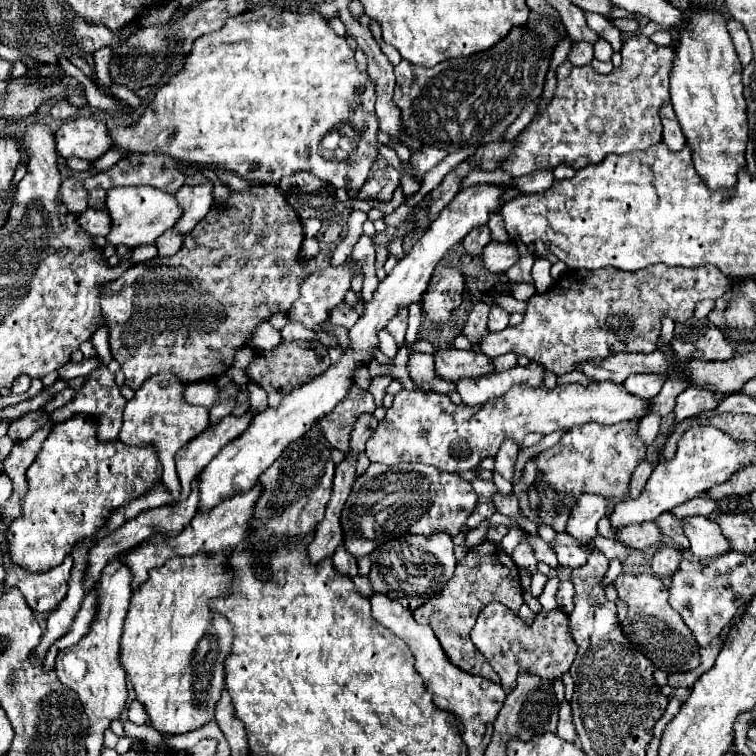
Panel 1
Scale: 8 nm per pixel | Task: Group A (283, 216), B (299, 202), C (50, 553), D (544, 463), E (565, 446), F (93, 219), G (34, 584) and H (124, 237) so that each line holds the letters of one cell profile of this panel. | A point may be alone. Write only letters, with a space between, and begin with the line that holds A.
A
B
C
D E
F
G
H

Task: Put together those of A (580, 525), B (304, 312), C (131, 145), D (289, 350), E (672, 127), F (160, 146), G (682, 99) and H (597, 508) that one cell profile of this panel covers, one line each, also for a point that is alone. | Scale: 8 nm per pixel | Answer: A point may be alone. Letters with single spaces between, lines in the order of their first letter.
A H
B
C F
D
E
G

